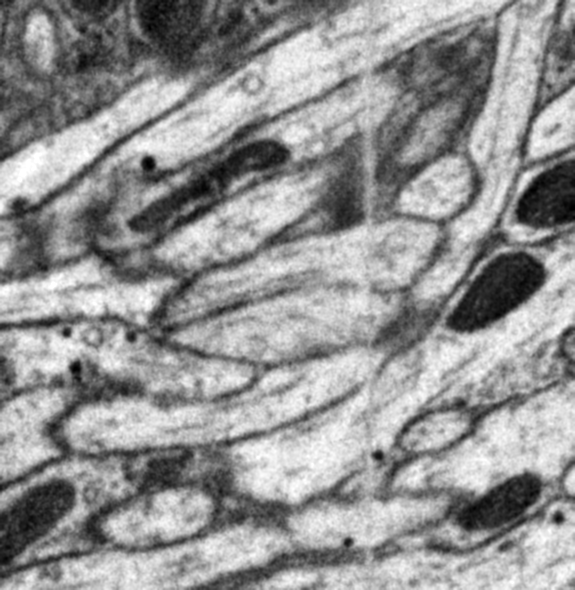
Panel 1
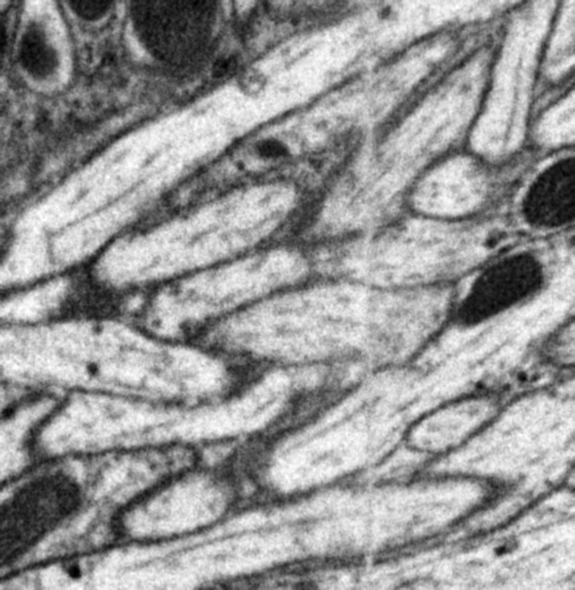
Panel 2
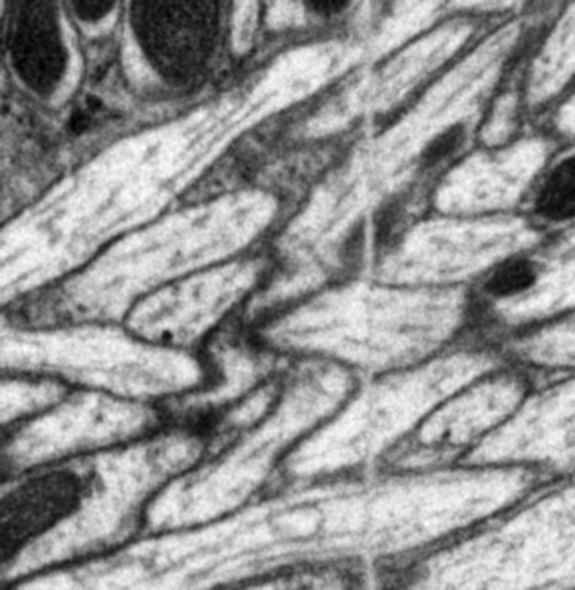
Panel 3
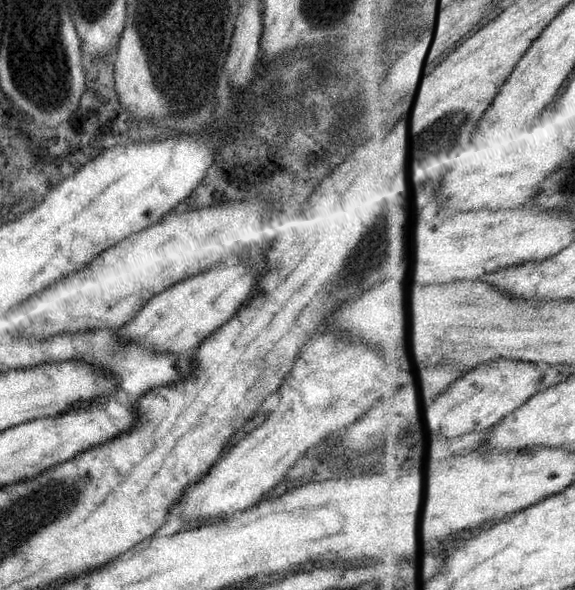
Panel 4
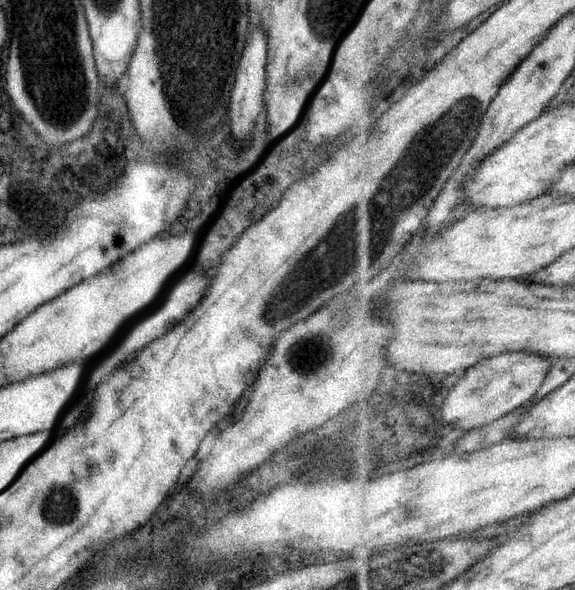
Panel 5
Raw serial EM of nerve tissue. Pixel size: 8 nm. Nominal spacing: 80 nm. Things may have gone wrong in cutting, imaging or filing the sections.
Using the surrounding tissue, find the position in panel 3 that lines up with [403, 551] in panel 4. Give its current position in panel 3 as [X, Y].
[382, 552]

